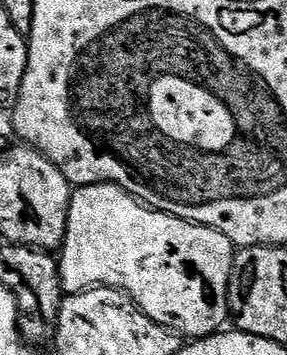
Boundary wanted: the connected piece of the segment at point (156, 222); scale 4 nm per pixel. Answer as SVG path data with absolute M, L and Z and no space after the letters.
M84 184L76 187L71 193L71 205L69 206L69 218L67 219L67 237L63 239L61 255L57 260L57 271L62 291L67 294L85 292L88 288L116 288L118 292L124 292L134 304L144 312L153 322L165 326L170 332L175 332L180 338L206 338L214 336L224 327L229 320L229 297L231 294L231 282L235 271L235 258L237 249L225 234L221 234L215 228L207 228L203 224L194 224L191 220L182 220L176 216L170 216L167 212L156 212L154 208L144 206L135 197L129 195L124 188L115 184Z

